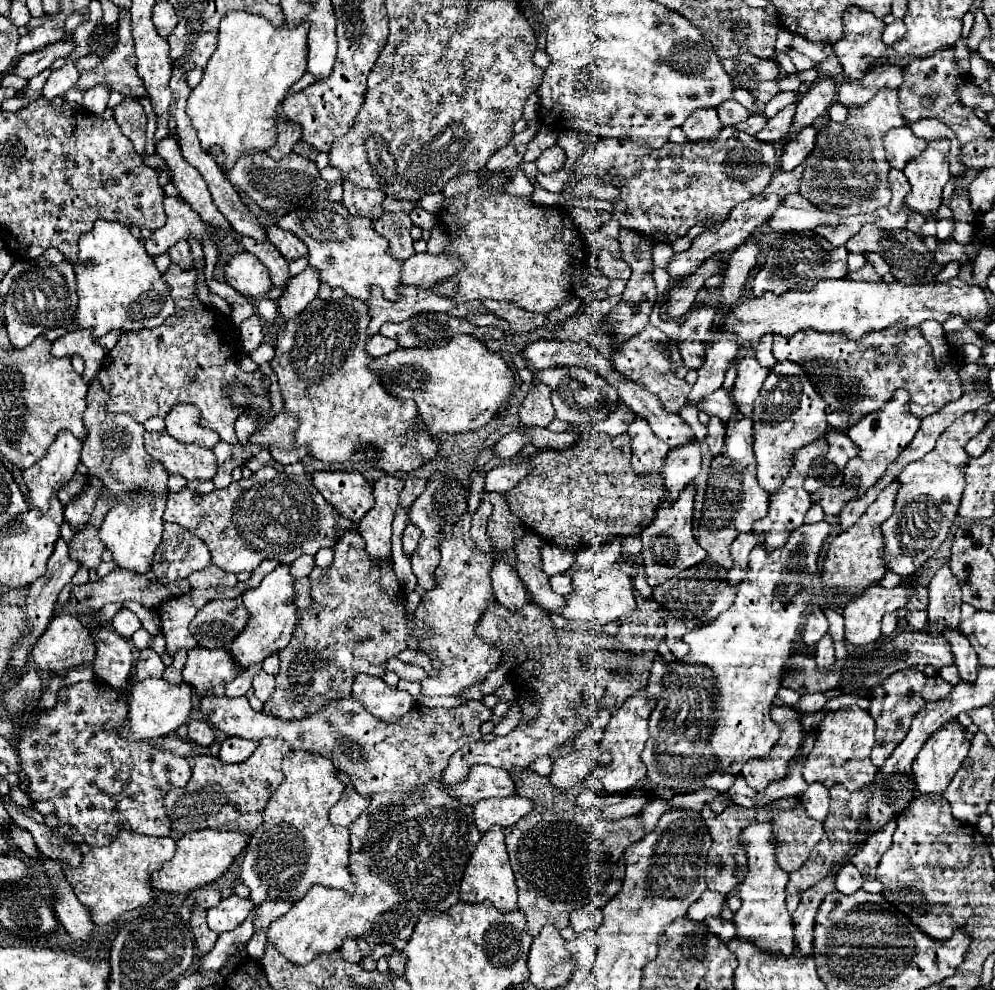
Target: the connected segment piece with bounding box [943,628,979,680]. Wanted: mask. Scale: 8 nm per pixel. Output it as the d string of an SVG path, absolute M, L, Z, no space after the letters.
M949 628L943 632L943 636L947 638L947 642L953 648L955 654L955 666L959 668L959 676L963 680L975 680L977 672L979 672L979 664L977 664L977 652L975 648L971 648L971 642L965 638L965 634L959 632L959 628Z

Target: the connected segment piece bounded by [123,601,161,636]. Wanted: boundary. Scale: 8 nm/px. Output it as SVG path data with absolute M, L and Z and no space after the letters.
M126 601L123 606L129 610L133 610L133 612L139 616L143 628L145 628L149 634L157 636L157 634L161 632L161 630L159 630L159 616L157 616L155 610L149 610L149 608L145 608L145 606L141 606L138 602L133 601Z

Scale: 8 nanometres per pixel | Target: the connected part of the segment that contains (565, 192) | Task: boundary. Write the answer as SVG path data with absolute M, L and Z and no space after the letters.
M722 128L715 140L685 142L685 144L667 142L659 150L651 150L645 145L635 144L630 140L623 142L615 138L604 138L599 142L598 145L591 144L583 156L577 158L573 166L573 174L565 184L565 188L561 190L561 196L573 200L575 196L569 190L579 180L601 178L605 176L605 172L609 172L609 169L621 170L619 174L625 180L625 186L619 190L619 200L611 204L613 218L619 222L621 228L635 230L653 242L667 242L667 244L685 236L689 228L697 224L721 224L739 202L763 194L763 190L769 186L775 174L775 164L777 164L775 148L771 144L761 142L755 136L749 136L737 128Z

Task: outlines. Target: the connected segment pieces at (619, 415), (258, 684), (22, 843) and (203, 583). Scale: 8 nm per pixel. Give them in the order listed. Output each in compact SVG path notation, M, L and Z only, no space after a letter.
M619 400L615 412L611 412L609 418L605 418L605 420L601 420L601 422L597 422L597 424L591 424L591 430L595 430L595 432L605 432L605 434L609 434L609 436L627 432L627 426L629 426L629 422L633 420L633 416L635 416L635 412L631 412L631 409Z
M257 674L253 678L253 690L255 690L255 696L265 702L271 694L273 694L273 688L275 688L275 678L271 674Z
M11 824L9 826L9 836L13 838L13 842L19 846L19 850L23 850L27 856L33 856L33 858L37 858L39 856L39 852L37 852L37 846L35 846L35 840L33 840L33 836L25 830L25 828L19 828L17 824Z
M209 564L207 568L189 574L187 580L189 580L191 588L211 588L211 586L229 588L229 586L235 586L239 582L233 572L225 572L219 566L215 566L215 564Z

